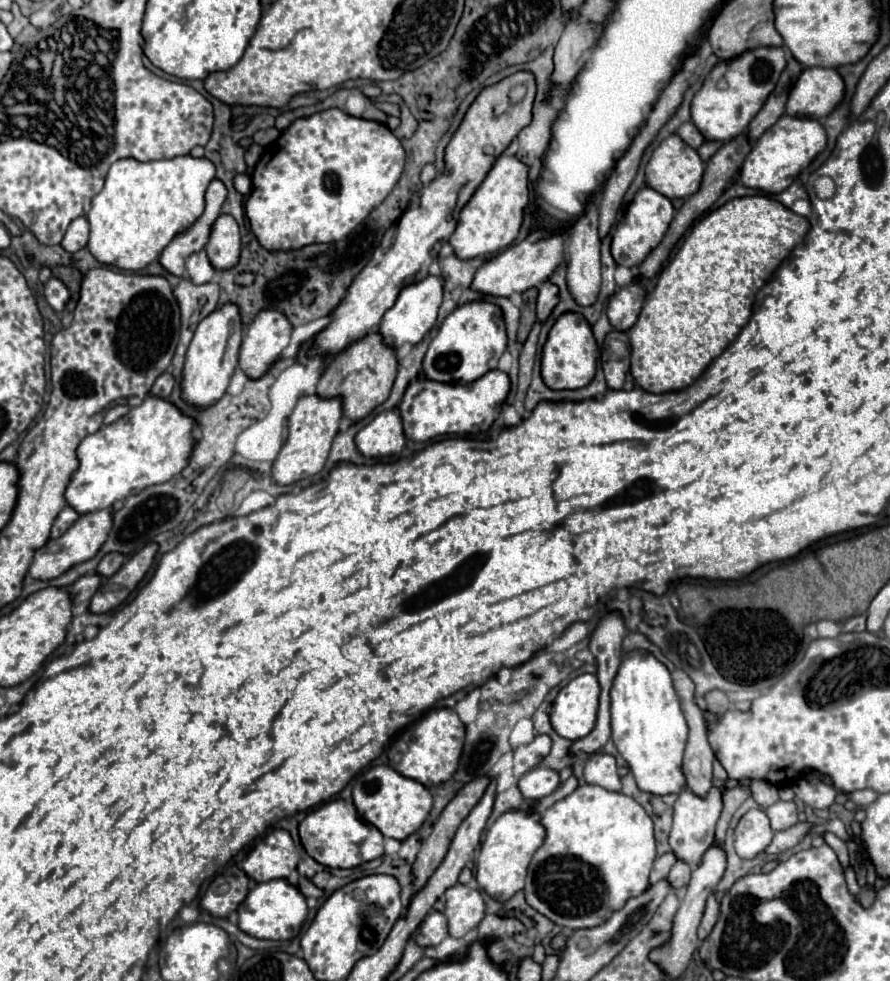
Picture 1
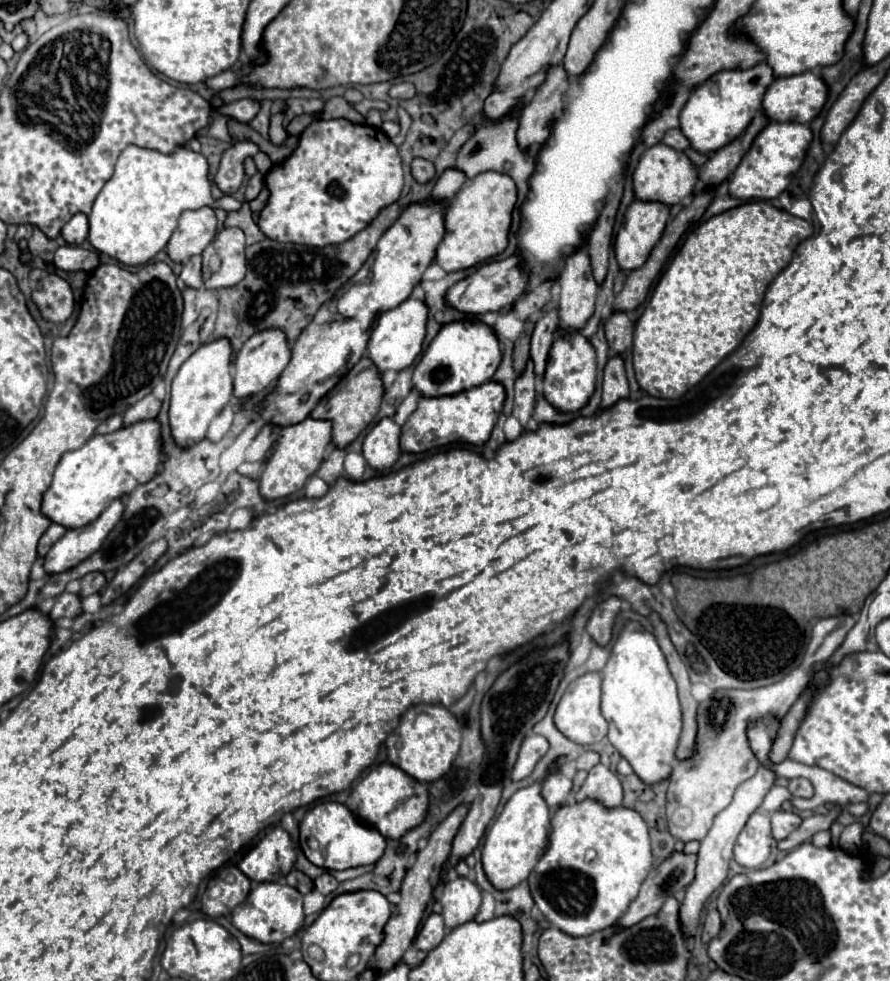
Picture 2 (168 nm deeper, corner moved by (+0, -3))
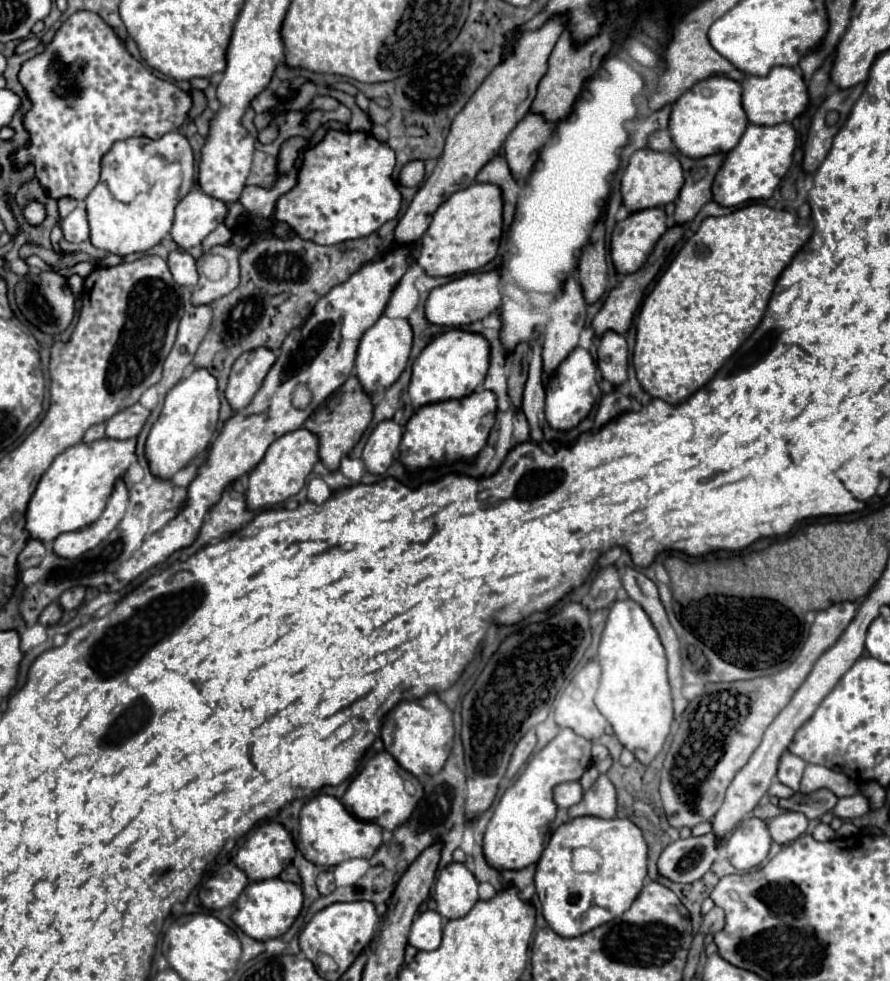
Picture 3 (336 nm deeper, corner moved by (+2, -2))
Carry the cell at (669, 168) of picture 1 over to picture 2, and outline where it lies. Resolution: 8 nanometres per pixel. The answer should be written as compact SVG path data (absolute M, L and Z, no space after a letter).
M657 143L651 149L647 149L633 173L635 197L641 201L659 201L665 205L675 205L683 197L691 195L697 189L697 183L699 173L697 167L691 163L691 159L683 151L677 151L665 143Z

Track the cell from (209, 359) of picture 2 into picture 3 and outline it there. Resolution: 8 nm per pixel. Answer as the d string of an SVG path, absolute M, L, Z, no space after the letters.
M203 368L195 370L189 378L173 386L165 396L161 416L153 424L145 442L145 458L149 462L151 474L161 480L171 480L181 468L195 460L209 446L213 432L217 430L217 418L219 418L217 380L207 370Z

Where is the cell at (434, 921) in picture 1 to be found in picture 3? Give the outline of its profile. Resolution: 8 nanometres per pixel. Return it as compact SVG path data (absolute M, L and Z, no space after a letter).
M435 910L421 912L409 932L409 944L417 950L435 950L441 944L441 914Z

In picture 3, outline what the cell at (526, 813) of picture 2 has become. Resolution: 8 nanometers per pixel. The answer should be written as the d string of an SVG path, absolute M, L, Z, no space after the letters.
M563 728L543 750L539 750L519 774L513 786L501 796L493 818L487 824L483 854L487 862L497 870L521 870L539 860L545 850L551 820L557 816L557 804L553 800L553 788L563 782L581 780L583 772L591 766L593 742Z

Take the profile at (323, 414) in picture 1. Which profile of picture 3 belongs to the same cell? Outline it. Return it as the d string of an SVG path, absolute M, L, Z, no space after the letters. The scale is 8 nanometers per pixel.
M299 428L291 434L285 434L285 436L277 438L269 446L263 462L259 462L259 466L249 476L249 486L247 486L247 492L245 492L247 510L259 510L259 508L265 508L265 506L273 506L273 504L279 504L279 502L287 500L289 496L295 496L303 488L305 478L309 476L309 472L313 470L313 464L317 460L319 460L317 438L309 430Z

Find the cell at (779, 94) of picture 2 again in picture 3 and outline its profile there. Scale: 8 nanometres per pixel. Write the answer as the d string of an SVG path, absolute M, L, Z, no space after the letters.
M775 66L767 76L745 76L743 80L743 110L747 114L747 120L751 124L781 124L795 120L809 104L807 86L803 82L803 76L795 68L787 66Z

